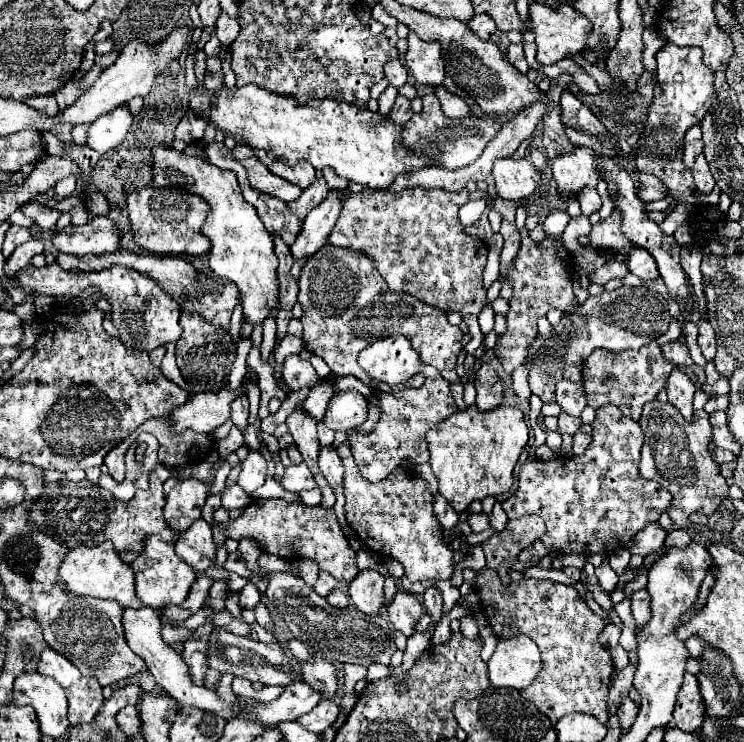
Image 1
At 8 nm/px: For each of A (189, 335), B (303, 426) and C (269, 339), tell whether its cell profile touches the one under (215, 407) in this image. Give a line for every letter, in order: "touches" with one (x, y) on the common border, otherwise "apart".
A: touches (210, 390)
B: apart
C: apart

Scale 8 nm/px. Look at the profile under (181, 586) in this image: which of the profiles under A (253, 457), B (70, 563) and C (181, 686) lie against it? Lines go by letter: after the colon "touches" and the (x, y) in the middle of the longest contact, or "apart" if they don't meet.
A: apart
B: touches (134, 585)
C: touches (149, 606)

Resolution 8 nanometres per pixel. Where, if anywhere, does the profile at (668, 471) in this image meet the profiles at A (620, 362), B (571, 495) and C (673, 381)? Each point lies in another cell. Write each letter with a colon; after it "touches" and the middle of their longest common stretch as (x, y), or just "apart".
A: touches (643, 407)
B: touches (646, 478)
C: touches (680, 412)

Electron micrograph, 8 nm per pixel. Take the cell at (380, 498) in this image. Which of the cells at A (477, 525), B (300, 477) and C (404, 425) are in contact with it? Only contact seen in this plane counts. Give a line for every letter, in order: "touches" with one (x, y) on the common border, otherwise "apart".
A: apart
B: apart
C: touches (361, 473)

